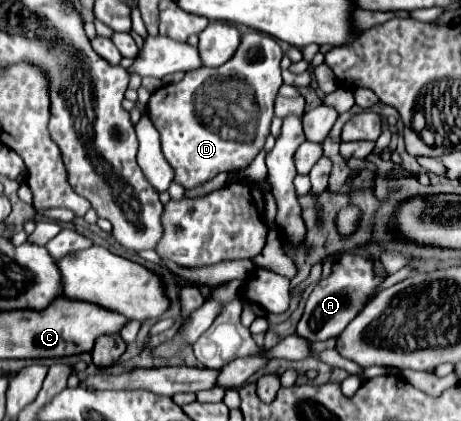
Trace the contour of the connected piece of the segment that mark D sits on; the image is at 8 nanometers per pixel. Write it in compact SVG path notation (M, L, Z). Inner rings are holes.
M249 30L241 34L237 52L223 66L201 66L197 70L187 72L181 82L161 86L157 92L151 94L147 112L161 136L161 150L175 170L175 182L185 188L195 188L197 184L213 178L219 172L243 170L259 154L271 126L273 98L277 96L279 86L283 84L279 68L281 58L283 50L275 38L269 38L269 34L261 34L257 30Z

